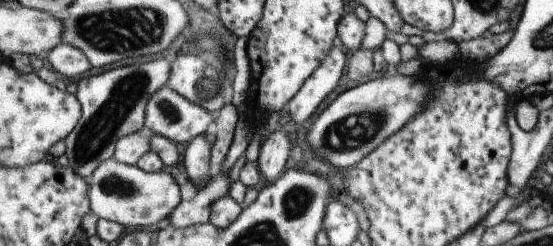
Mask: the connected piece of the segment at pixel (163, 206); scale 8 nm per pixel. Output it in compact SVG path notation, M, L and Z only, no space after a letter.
M113 157L98 164L96 170L92 170L90 178L89 212L98 219L120 224L125 230L145 230L146 226L152 226L166 218L181 201L178 185L167 171L144 172L135 164L122 164Z

